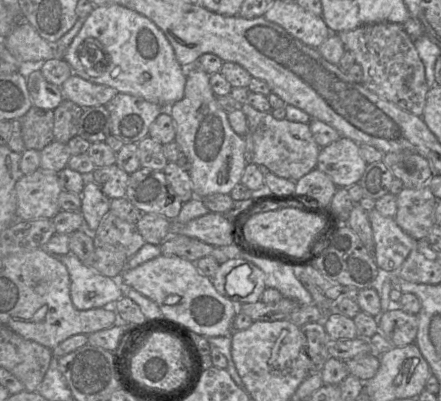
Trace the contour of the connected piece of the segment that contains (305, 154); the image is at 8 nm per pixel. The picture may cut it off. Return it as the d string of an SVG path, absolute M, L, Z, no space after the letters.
M248 103L243 104L241 110L248 121L248 131L244 135L247 164L265 165L273 174L292 181L317 167L321 147L315 141L309 123L278 120L271 112L259 111Z

